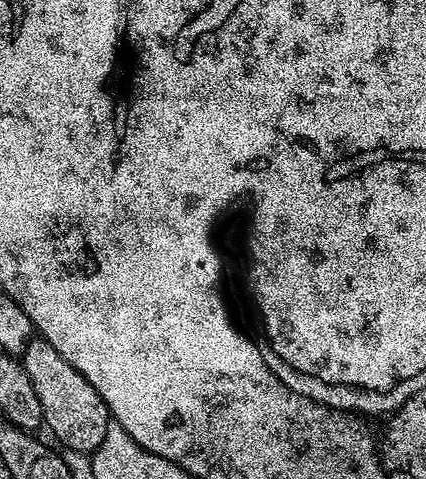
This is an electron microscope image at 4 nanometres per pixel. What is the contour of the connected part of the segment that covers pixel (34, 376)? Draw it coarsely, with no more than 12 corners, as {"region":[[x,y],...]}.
{"region":[[35,338],[22,368],[43,425],[93,454],[112,423],[96,386]]}

